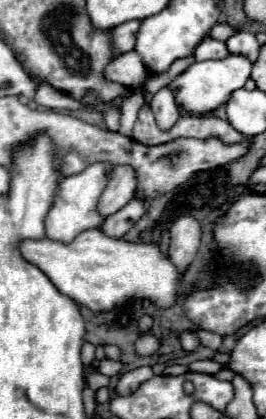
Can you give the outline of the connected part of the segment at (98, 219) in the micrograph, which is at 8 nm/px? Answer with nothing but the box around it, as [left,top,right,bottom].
[45,163,113,243]

